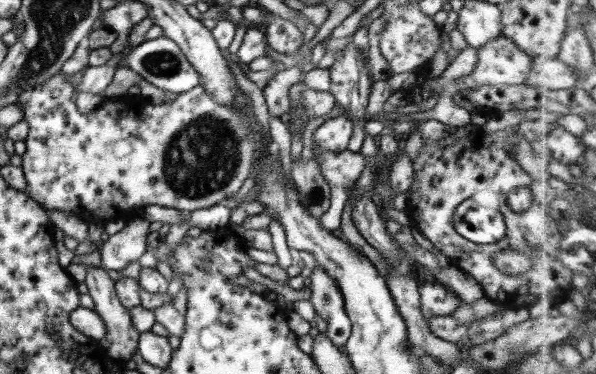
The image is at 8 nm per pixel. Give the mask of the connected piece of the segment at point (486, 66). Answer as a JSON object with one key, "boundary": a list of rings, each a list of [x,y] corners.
{"boundary":[[[504,35],[477,49],[477,56],[472,73],[457,80],[461,95],[472,87],[524,85],[533,61]]]}

